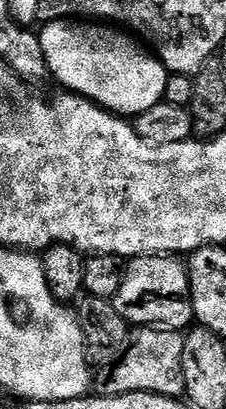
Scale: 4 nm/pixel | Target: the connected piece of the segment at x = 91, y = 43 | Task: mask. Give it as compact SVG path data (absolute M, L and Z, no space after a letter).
M58 19L41 28L38 40L55 84L63 83L67 92L89 99L119 117L137 117L166 98L166 66L117 26Z

